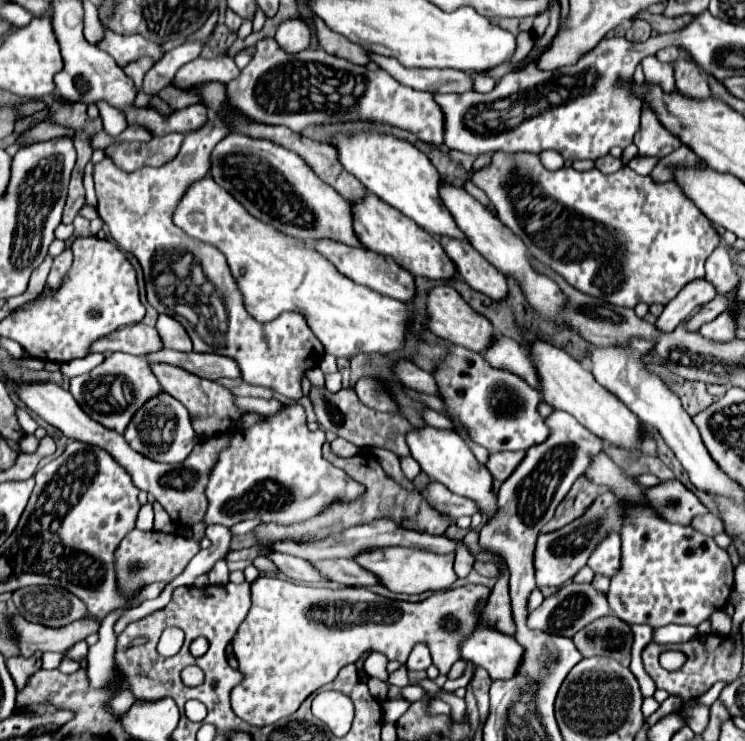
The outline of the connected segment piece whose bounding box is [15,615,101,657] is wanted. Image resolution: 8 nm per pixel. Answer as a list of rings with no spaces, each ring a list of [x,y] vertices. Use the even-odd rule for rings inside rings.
[[[17,615],[15,627],[19,629],[21,655],[29,657],[35,651],[61,651],[61,653],[65,653],[75,643],[83,641],[91,633],[97,633],[101,627],[101,621],[93,619],[93,617],[85,617],[77,623],[69,623],[65,627],[53,629],[53,627],[45,627],[41,623],[29,623]]]

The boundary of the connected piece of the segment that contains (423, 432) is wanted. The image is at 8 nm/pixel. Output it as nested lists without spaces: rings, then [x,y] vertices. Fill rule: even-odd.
[[[423,427],[417,431],[411,431],[407,435],[407,445],[411,449],[411,455],[419,461],[421,469],[429,475],[429,479],[435,479],[443,483],[451,493],[463,495],[471,499],[479,513],[487,515],[489,521],[495,519],[499,507],[497,507],[497,493],[493,489],[493,475],[485,465],[481,465],[471,449],[465,445],[465,441],[455,431],[441,431],[435,427]]]

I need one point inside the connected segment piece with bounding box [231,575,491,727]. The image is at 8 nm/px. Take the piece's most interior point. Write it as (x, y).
(295, 639)

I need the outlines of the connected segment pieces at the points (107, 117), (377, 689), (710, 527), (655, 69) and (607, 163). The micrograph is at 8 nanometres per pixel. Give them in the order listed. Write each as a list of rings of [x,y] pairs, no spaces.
[[[97,103],[97,107],[99,107],[103,129],[107,131],[107,135],[119,135],[127,127],[125,115],[119,109],[115,109],[111,105],[105,105],[105,103]]]
[[[369,679],[367,681],[371,695],[375,695],[377,699],[385,699],[387,697],[387,683],[381,679]]]
[[[707,513],[707,515],[703,515],[703,517],[693,519],[691,525],[693,525],[697,531],[701,531],[703,535],[709,535],[709,537],[715,537],[715,535],[719,535],[719,533],[725,533],[723,521],[721,521],[719,517],[715,517],[713,513]]]
[[[653,55],[641,61],[643,73],[645,73],[645,83],[649,85],[659,85],[665,93],[677,93],[675,85],[675,73],[671,63],[661,63]]]
[[[605,155],[605,157],[601,157],[601,159],[595,161],[595,167],[599,171],[603,171],[603,173],[613,173],[613,171],[619,171],[623,167],[623,163],[621,163],[621,159],[615,159],[611,155]]]

